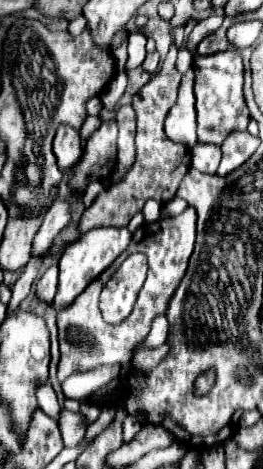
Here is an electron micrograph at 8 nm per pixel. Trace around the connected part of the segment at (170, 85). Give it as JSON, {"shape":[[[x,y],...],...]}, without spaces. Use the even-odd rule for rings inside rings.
{"shape":[[[174,28],[171,32],[172,46],[170,52],[162,64],[162,68],[152,76],[152,80],[132,98],[132,106],[136,110],[136,120],[138,120],[138,130],[136,130],[136,162],[130,168],[130,172],[114,186],[106,188],[90,208],[84,210],[82,220],[80,220],[80,236],[84,236],[90,228],[100,228],[100,226],[128,226],[130,218],[142,210],[146,200],[154,198],[160,204],[170,202],[180,186],[182,176],[190,168],[190,150],[182,144],[172,142],[166,132],[164,132],[164,118],[170,112],[170,108],[176,102],[178,96],[178,84],[182,74],[174,68],[178,48],[174,39]]]}

